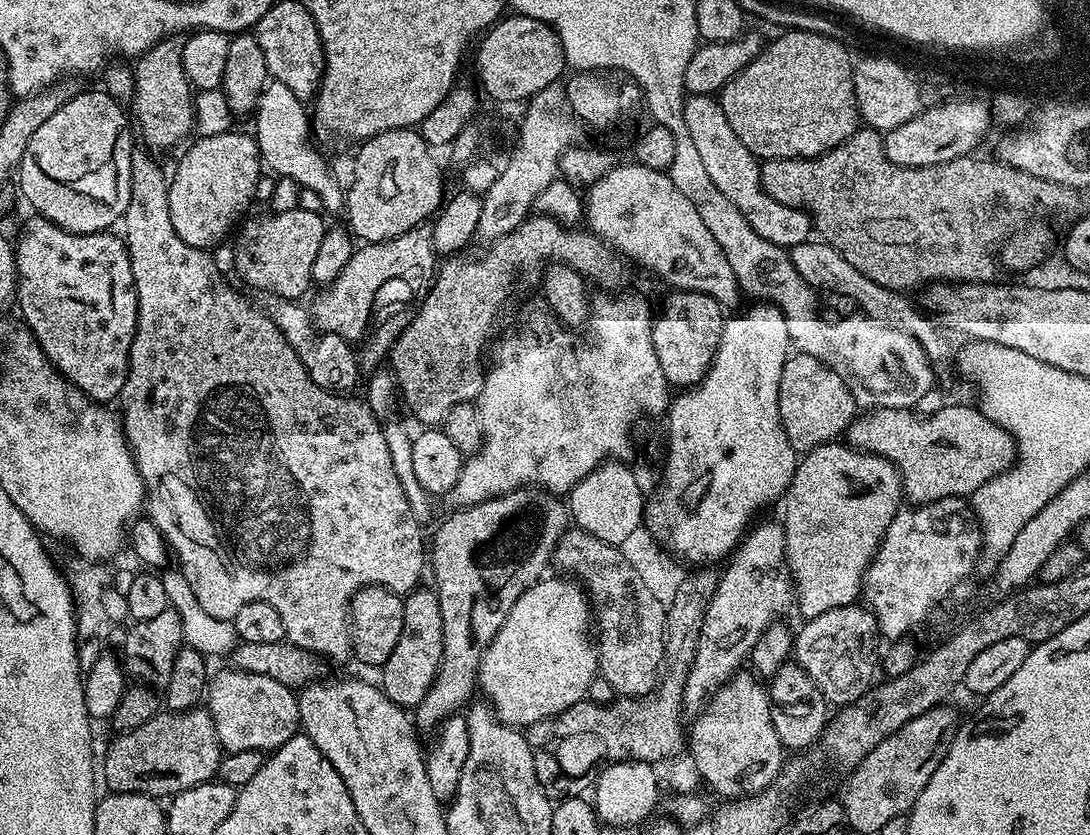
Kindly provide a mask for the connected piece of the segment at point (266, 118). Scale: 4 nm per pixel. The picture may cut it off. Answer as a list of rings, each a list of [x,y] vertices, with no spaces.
[[[272,80],[265,85],[254,119],[256,119],[254,135],[259,146],[261,165],[269,173],[277,177],[282,176],[284,178],[281,179],[318,195],[318,200],[323,206],[321,209],[327,215],[338,213],[341,215],[346,208],[346,192],[310,140],[311,121],[305,103],[285,85]]]

